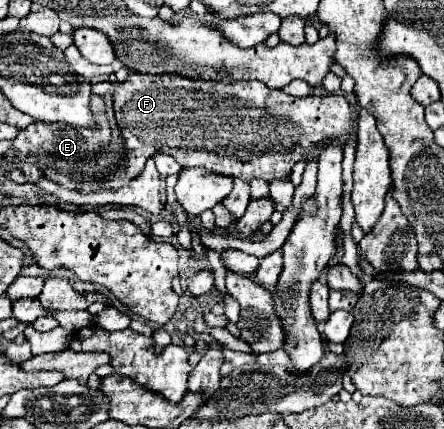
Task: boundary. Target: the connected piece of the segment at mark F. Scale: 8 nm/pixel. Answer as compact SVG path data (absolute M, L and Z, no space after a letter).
M130 73L126 81L118 83L114 89L114 111L118 127L126 141L126 163L106 179L108 189L120 189L130 179L134 179L148 157L162 151L172 155L184 169L204 167L208 171L240 177L250 181L254 177L274 181L290 179L292 167L316 151L316 147L334 137L348 137L352 133L354 121L350 105L342 95L308 95L304 99L290 97L284 91L270 89L258 81L238 81L238 83L218 83L204 79L186 79L182 75L146 75Z

